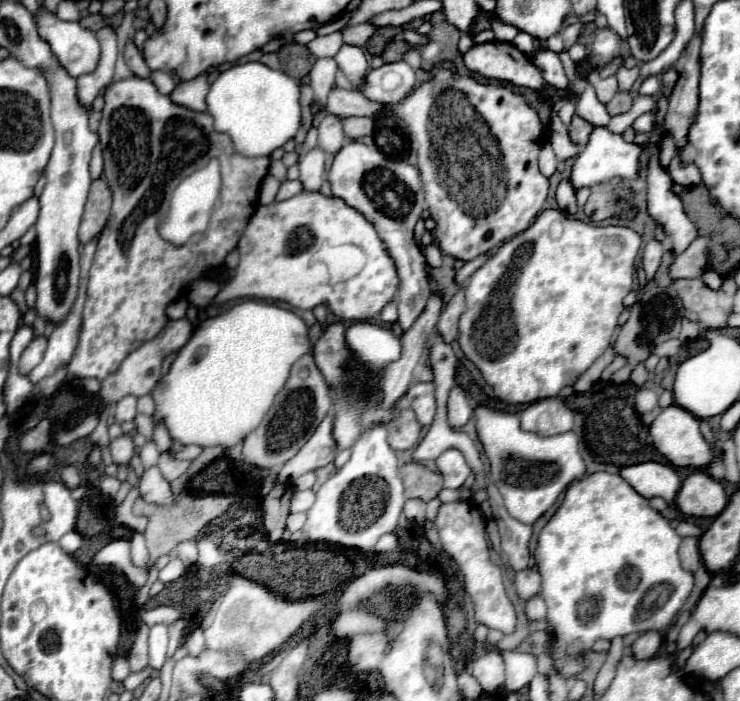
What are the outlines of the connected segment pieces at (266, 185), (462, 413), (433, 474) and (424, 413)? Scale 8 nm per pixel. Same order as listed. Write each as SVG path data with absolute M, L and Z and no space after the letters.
M266 175L260 187L260 195L258 195L258 205L270 205L278 193L280 181L274 175Z
M454 387L448 397L448 423L450 423L450 427L460 429L462 425L468 423L472 413L474 413L474 409L470 407L470 401L466 399L464 391L460 387Z
M406 463L400 473L406 487L406 497L430 501L442 489L442 475L438 471L430 471L422 463Z
M416 383L406 393L406 403L414 409L418 421L426 427L432 423L436 413L436 397L434 397L434 383Z

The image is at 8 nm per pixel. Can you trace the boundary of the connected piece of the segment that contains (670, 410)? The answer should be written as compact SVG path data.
M678 405L666 407L666 409L650 423L648 435L650 435L650 439L652 439L654 449L656 449L660 455L668 457L668 461L670 461L672 465L678 465L678 467L686 467L686 465L704 467L704 465L708 465L708 463L714 459L714 455L718 453L718 451L714 451L714 449L706 443L706 439L702 437L700 427L698 427L698 419L696 419L692 413L688 413L686 409L678 407Z

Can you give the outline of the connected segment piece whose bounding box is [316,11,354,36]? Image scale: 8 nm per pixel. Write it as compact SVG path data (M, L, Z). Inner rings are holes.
M354 11L343 15L336 21L321 26L318 30L316 30L317 35L325 36L333 32L340 31L341 28L344 27L344 25L346 25L346 23L350 20L350 17L352 17L352 13L354 13Z

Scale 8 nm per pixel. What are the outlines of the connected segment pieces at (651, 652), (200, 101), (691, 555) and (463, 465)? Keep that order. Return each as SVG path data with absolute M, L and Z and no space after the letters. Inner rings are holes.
M646 631L630 645L630 651L632 651L632 657L640 661L646 657L654 657L660 647L662 647L662 635L658 631Z
M198 75L194 79L188 81L180 81L174 91L170 93L170 99L176 105L186 105L186 109L194 109L194 111L206 111L206 93L208 93L210 85L208 85L208 77Z
M686 537L682 539L682 545L680 545L680 561L682 561L682 567L690 573L696 573L698 567L700 567L700 551L698 551L698 541L692 539L692 537Z
M448 449L436 459L438 471L444 475L444 487L458 489L466 477L472 473L464 455L458 449Z

